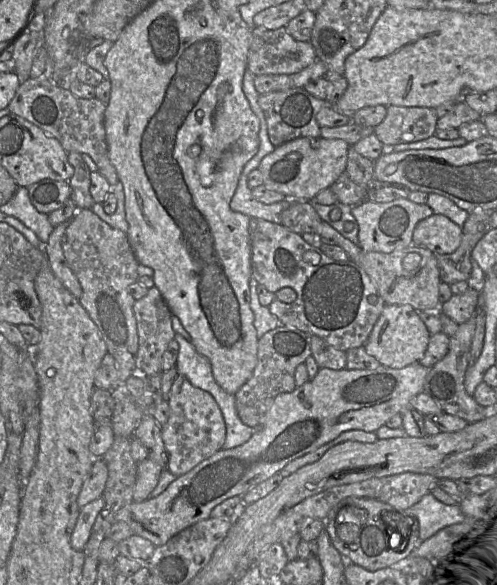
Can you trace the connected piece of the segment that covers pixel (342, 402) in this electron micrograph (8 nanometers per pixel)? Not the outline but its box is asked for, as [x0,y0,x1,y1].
[115,362,429,547]

